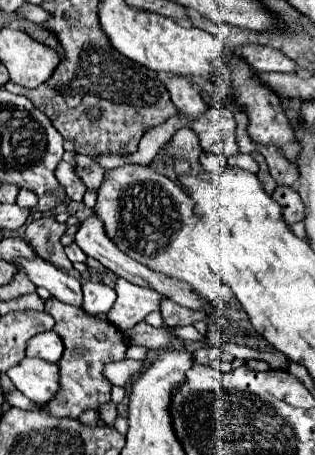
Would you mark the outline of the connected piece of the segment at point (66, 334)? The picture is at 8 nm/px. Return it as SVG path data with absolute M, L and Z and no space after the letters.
M55 297L45 303L45 311L53 315L53 331L57 331L65 345L63 357L59 361L61 387L45 411L55 417L79 417L85 409L99 409L99 405L111 399L111 383L103 377L103 367L111 361L121 361L127 351L127 347L121 345L119 329L113 323L97 321L95 317L85 315L79 307L61 303Z

